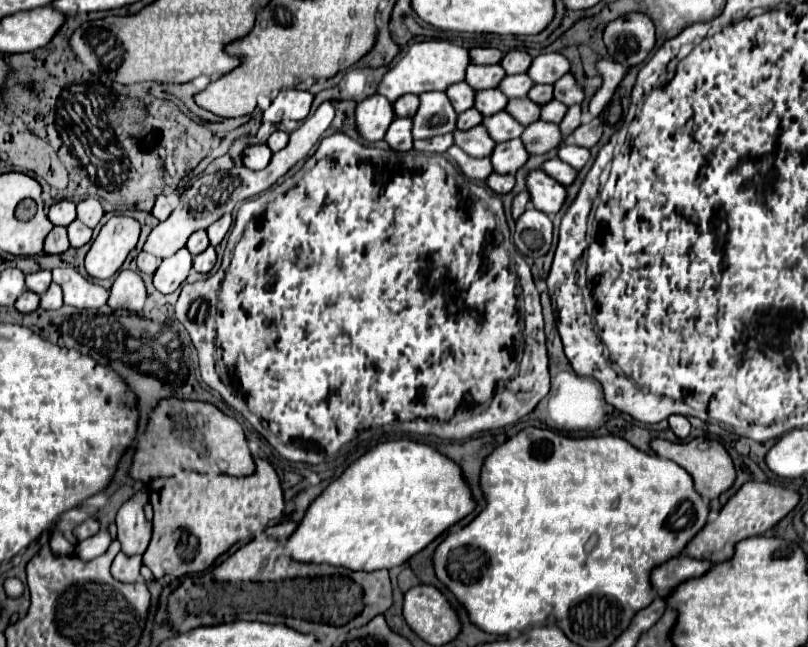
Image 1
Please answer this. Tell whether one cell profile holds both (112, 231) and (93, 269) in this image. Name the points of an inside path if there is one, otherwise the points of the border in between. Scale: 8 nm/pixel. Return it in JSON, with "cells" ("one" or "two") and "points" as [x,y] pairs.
{"cells":"one","points":[[100,249]]}

